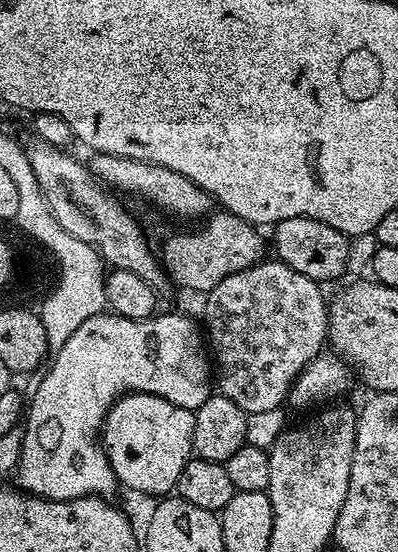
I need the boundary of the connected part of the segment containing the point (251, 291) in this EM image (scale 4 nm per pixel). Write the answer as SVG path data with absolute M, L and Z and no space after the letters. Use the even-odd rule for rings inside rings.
M258 262L253 267L218 281L218 285L207 292L208 304L204 307L203 326L206 328L206 343L214 360L214 379L219 394L234 401L234 405L252 417L285 406L289 389L306 365L310 365L310 361L325 350L328 337L330 307L326 299L324 303L321 284L306 277L306 273L298 273L298 269L290 269L290 265L271 262Z

